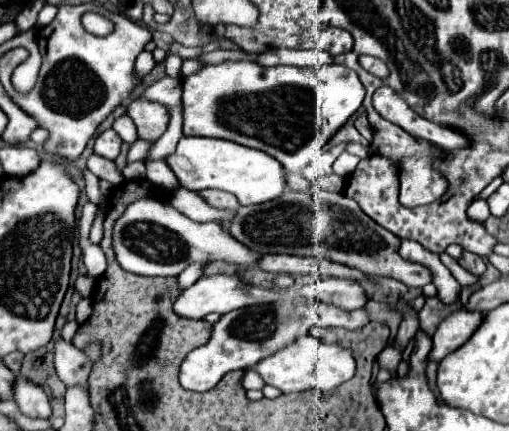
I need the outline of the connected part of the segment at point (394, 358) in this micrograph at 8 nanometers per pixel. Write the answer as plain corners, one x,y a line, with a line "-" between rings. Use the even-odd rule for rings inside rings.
392,339
387,347
377,356
378,365
393,374
391,379
397,377
396,370
402,360
402,352
394,345
394,340

